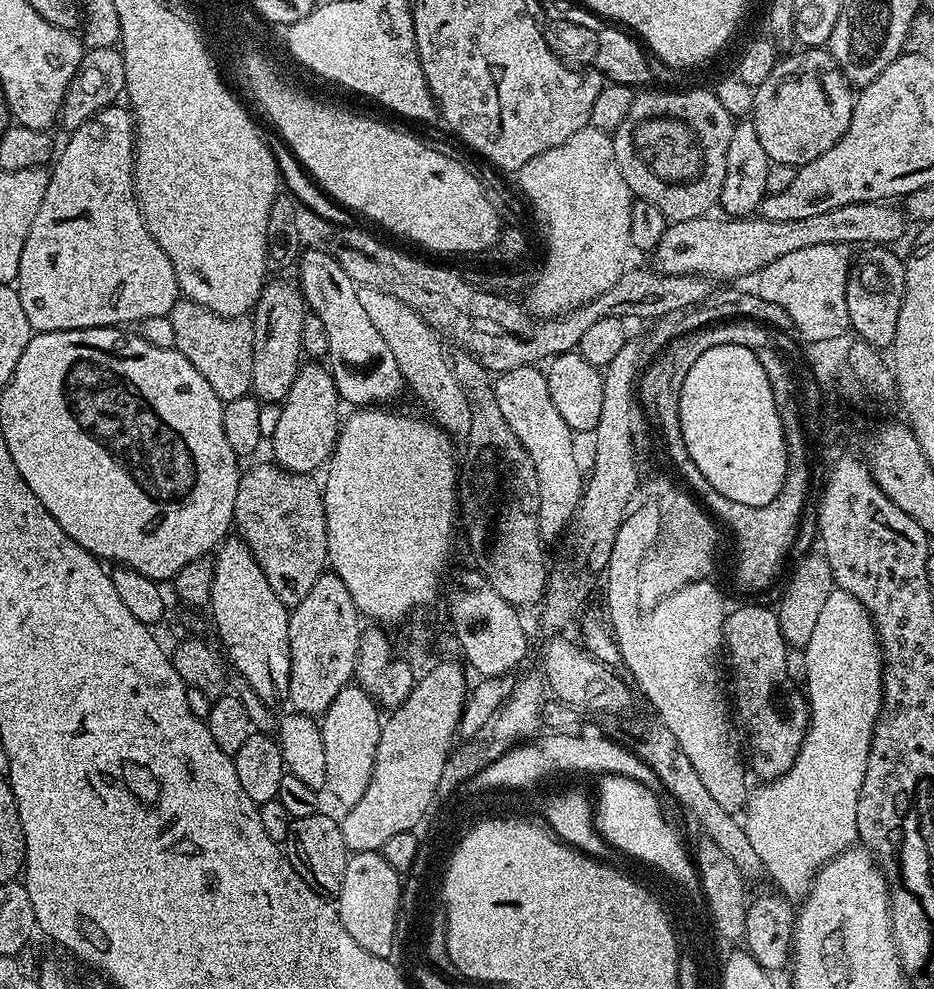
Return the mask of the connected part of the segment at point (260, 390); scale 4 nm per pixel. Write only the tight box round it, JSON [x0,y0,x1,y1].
[250,279,306,405]

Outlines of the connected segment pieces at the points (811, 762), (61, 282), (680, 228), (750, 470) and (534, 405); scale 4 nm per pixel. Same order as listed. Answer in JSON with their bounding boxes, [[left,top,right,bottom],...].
[[742,587,884,902],[14,106,181,332],[654,202,906,282],[680,344,788,507],[494,364,586,541]]

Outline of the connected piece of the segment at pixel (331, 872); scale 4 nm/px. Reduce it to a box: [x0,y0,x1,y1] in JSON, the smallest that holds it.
[282,812,349,898]

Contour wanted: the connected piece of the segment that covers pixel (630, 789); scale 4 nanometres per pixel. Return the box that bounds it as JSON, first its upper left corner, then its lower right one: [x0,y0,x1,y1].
[593,775,683,869]

